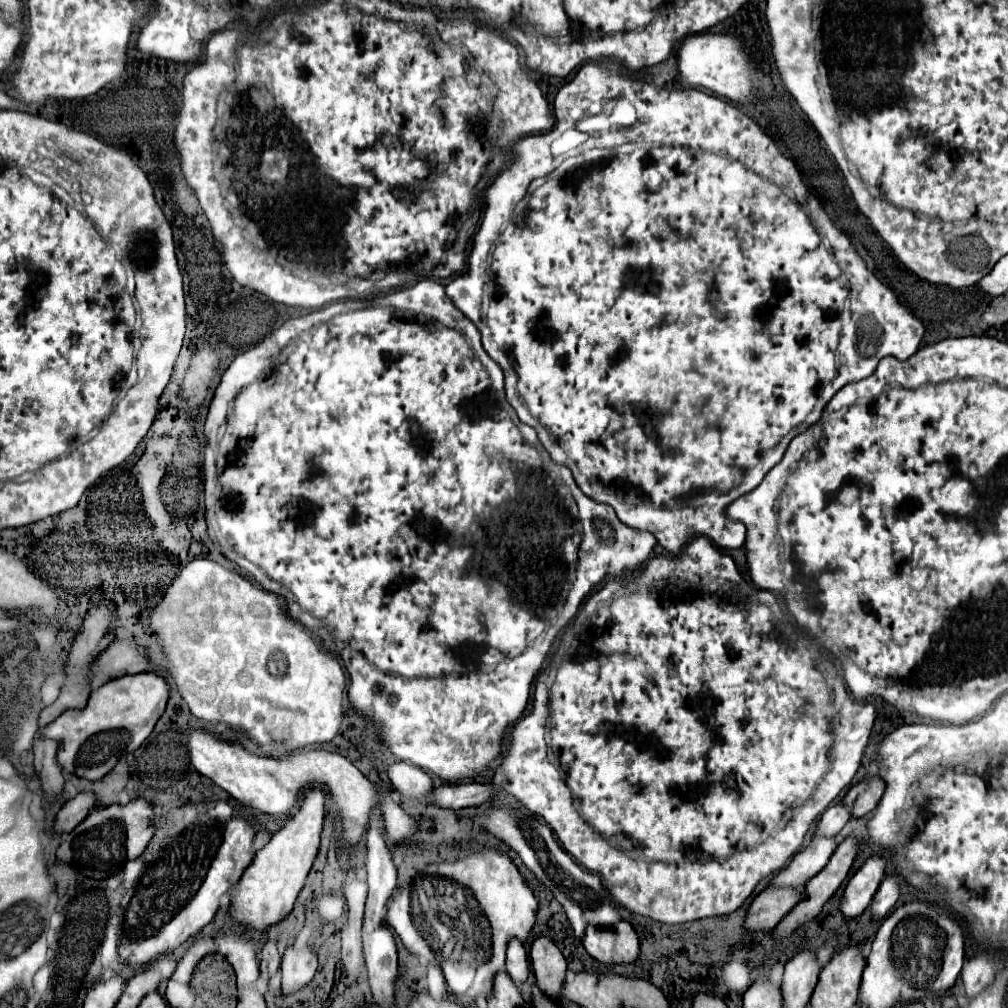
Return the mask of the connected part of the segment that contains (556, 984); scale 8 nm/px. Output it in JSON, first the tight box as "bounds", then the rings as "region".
{"bounds":[530,936,566,1000],"region":[[[538,936],[532,944],[530,960],[538,988],[554,1000],[560,998],[562,982],[566,978],[566,958],[558,946],[550,938]]]}

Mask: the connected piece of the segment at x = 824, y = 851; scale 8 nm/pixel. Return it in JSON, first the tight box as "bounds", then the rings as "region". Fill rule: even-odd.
{"bounds":[768,838,836,888],"region":[[[812,838],[808,848],[800,850],[792,858],[792,862],[770,880],[768,886],[790,886],[790,888],[804,886],[812,876],[816,876],[826,866],[834,850],[836,850],[834,838]]]}

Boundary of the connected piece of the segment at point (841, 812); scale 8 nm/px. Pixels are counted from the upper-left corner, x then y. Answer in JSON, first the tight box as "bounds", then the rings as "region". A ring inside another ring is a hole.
{"bounds":[814,802,850,836],"region":[[[838,802],[822,814],[814,836],[836,836],[848,820],[850,820],[850,808],[846,808],[842,802]]]}

